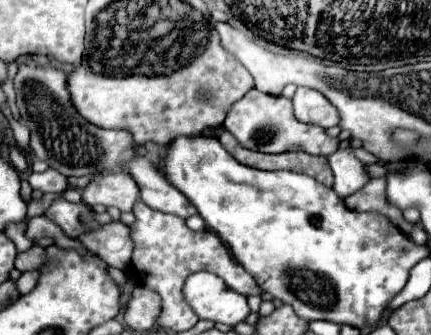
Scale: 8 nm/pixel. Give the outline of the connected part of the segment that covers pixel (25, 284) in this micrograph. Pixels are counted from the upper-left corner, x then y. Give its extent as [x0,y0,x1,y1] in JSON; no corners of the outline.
[17,272,41,294]

